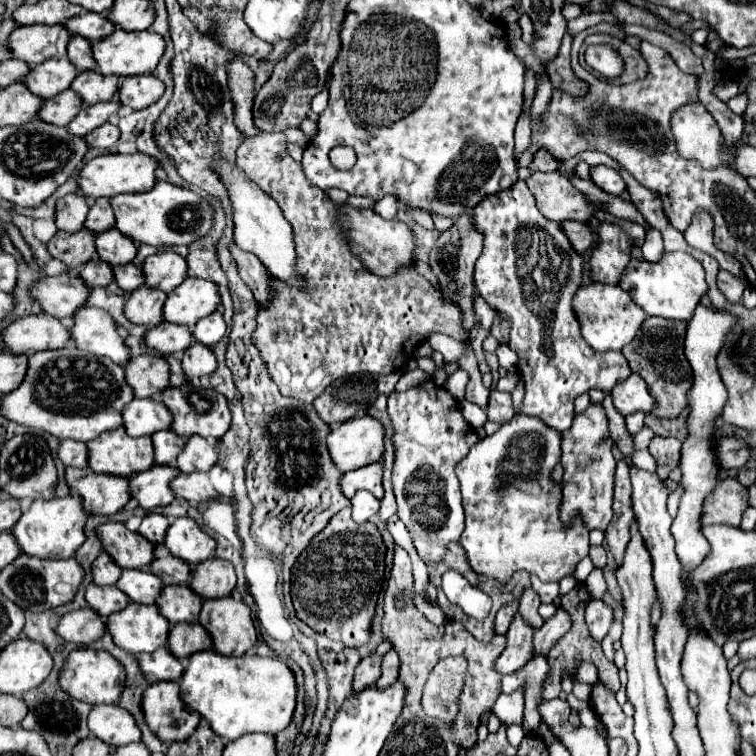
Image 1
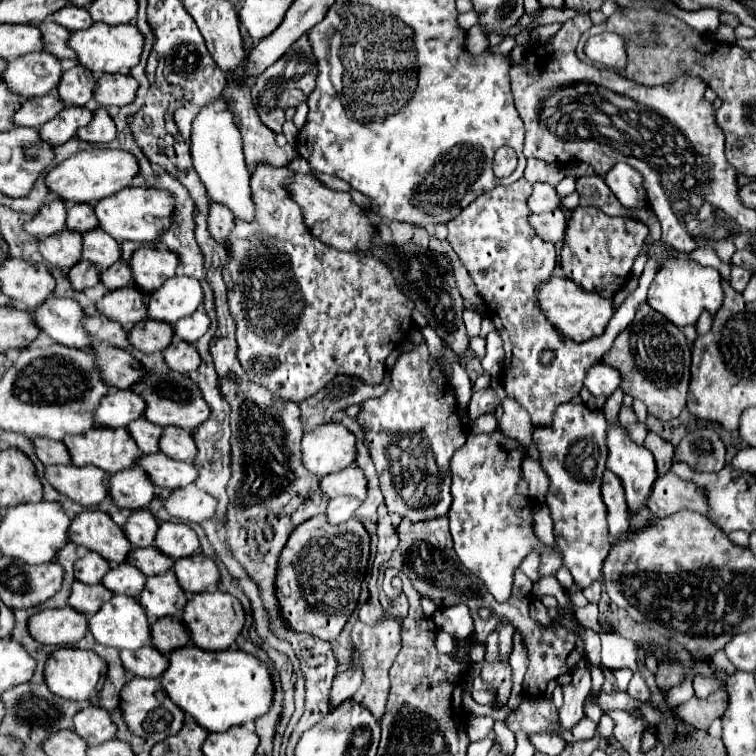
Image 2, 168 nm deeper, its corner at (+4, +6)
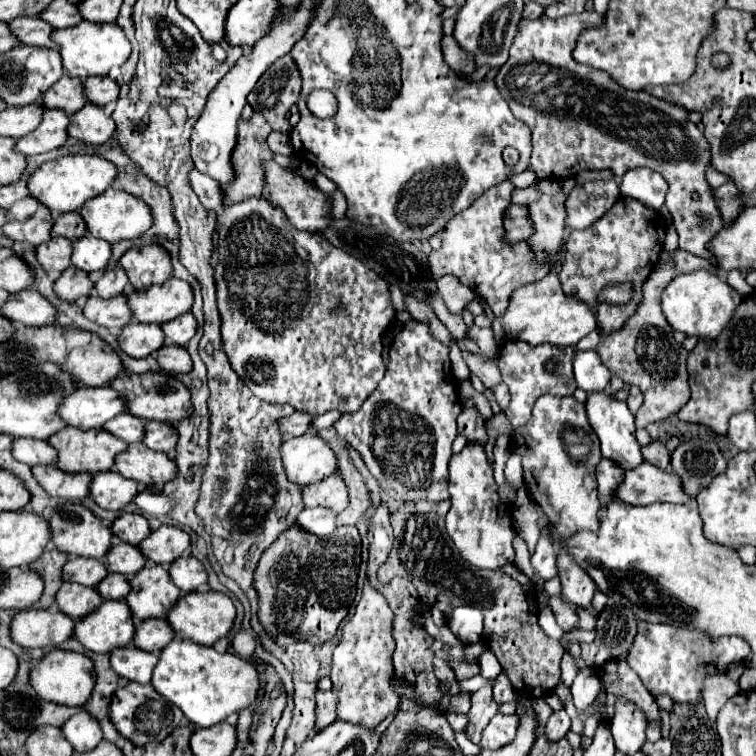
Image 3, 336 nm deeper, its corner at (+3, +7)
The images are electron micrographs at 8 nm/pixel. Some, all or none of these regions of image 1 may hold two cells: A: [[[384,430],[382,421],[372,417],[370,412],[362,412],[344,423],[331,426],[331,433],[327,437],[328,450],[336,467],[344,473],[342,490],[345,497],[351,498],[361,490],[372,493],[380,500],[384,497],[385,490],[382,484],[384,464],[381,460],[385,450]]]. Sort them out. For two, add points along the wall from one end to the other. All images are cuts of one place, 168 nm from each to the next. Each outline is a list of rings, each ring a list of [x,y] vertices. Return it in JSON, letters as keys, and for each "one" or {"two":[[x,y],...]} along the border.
{"A":{"two":[[380,460],[362,466],[344,473]]}}

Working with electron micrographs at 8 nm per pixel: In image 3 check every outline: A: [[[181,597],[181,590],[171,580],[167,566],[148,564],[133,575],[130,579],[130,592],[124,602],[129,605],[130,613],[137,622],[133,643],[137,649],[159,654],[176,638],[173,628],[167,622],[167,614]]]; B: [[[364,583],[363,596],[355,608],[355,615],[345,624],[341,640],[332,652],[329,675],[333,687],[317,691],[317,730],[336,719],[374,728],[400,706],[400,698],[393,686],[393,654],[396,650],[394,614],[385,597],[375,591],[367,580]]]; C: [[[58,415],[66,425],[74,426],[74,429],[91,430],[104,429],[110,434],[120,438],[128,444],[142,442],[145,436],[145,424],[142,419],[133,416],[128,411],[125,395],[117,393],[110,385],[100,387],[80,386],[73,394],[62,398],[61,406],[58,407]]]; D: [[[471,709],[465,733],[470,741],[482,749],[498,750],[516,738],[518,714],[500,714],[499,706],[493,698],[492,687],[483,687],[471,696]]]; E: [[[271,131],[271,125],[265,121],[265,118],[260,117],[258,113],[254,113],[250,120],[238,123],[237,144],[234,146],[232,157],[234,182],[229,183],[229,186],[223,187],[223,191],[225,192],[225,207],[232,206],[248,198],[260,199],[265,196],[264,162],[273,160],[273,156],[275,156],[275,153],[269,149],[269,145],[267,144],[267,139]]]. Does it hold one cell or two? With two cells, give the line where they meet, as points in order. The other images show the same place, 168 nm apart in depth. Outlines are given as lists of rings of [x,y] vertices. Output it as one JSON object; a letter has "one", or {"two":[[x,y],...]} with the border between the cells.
{"A":{"two":[[166,619],[152,617],[137,623]]},"B":{"two":[[332,688],[337,690],[337,718]]},"C":{"two":[[127,411],[121,412],[107,421],[102,426],[103,428]]},"D":{"two":[[498,713],[481,731],[480,744]]},"E":"one"}

